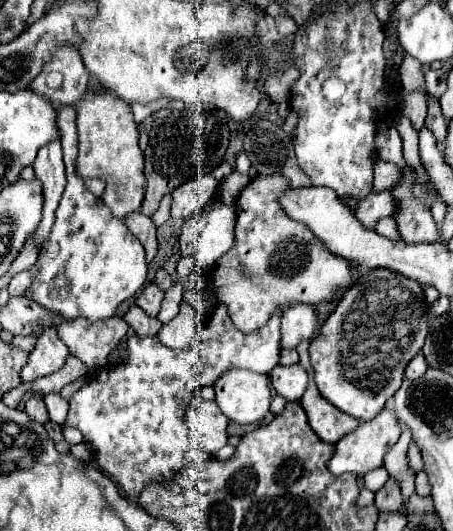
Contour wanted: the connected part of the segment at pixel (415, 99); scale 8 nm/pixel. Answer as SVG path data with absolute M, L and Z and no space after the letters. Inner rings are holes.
M415 91L403 99L401 113L411 121L411 125L415 127L417 133L423 129L423 123L425 123L425 109L427 109L425 105L427 105L427 99L425 99L423 91Z

